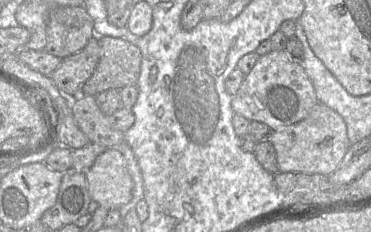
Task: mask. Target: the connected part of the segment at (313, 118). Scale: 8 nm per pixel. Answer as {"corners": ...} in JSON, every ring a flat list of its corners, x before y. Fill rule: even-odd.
{"corners":[[317,103,300,122,275,130,268,139,275,148,279,172,330,175,350,147,344,119,328,106]]}

